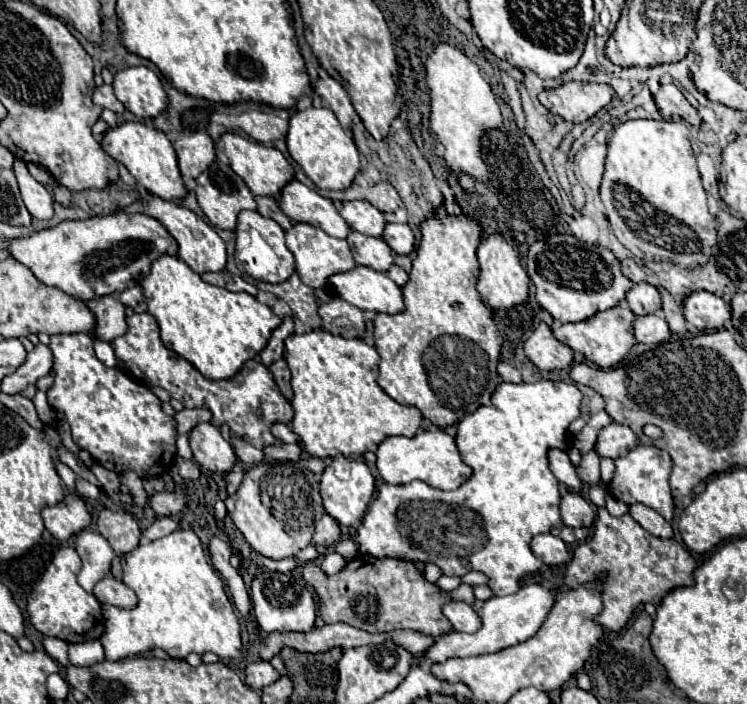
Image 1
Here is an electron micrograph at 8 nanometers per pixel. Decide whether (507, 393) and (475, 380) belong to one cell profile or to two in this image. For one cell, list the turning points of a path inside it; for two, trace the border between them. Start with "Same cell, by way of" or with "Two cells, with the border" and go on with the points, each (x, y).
Two cells, with the border (456, 424), (465, 417), (465, 414), (475, 412), (475, 410), (479, 409), (479, 406), (489, 405), (491, 396), (495, 393), (496, 387), (501, 382)

